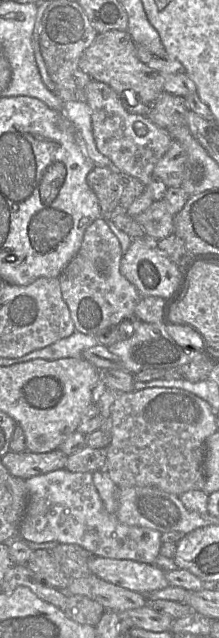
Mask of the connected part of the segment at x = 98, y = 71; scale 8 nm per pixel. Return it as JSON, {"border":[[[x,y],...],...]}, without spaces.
{"border":[[[112,30],[98,34],[84,51],[79,61],[79,70],[95,81],[108,84],[117,93],[123,107],[129,113],[147,116],[164,91],[163,77],[139,60],[136,46],[127,31]]]}

